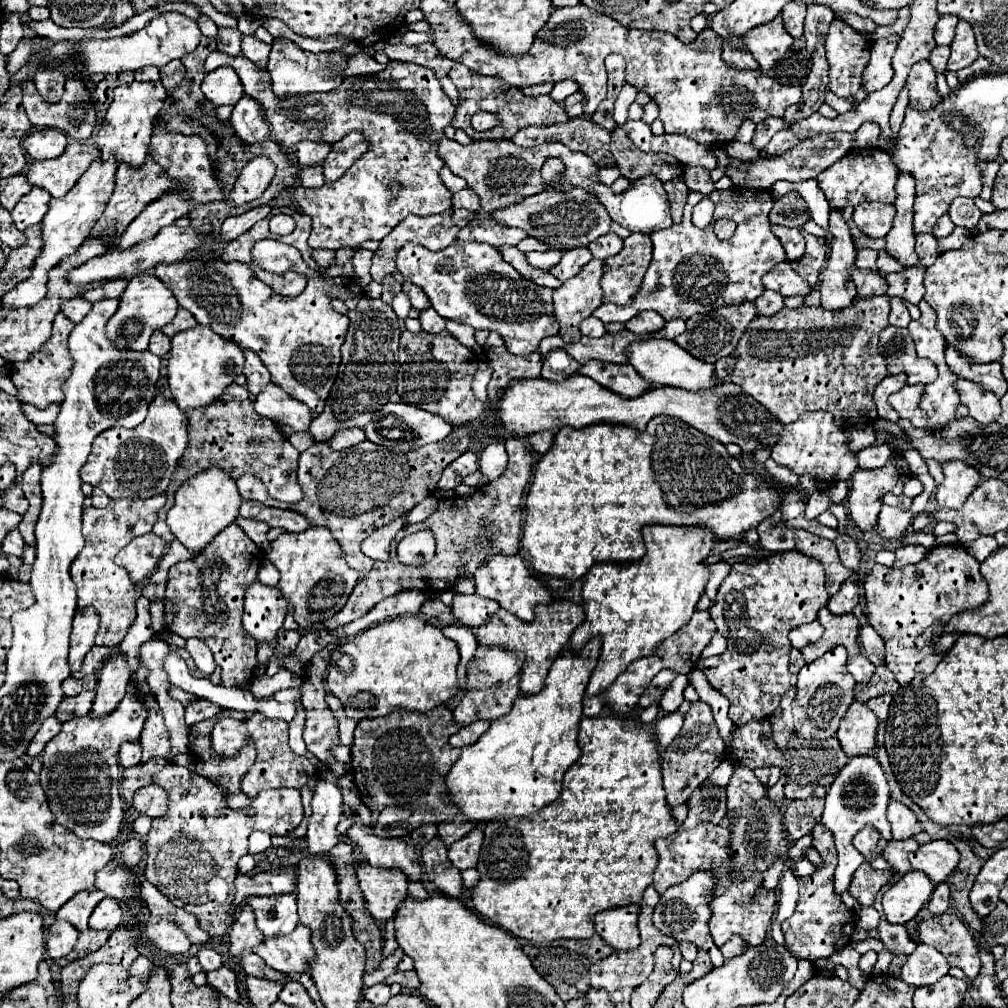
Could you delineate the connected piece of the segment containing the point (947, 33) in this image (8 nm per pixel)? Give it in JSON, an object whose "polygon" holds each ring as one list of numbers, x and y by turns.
{"polygon":[[943,15,935,27,935,41,937,45,951,45,953,37,955,37,955,25,957,25,957,17,955,15]]}

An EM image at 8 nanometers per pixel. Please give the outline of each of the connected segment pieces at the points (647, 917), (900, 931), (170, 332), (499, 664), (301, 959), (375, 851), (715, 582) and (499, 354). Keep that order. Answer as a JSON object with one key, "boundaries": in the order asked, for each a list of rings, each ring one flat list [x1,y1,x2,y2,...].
{"boundaries":[[[649,885,647,891,645,891,645,895,643,895,643,899,641,899,641,903,639,903,639,905,641,905,641,915,639,915,641,945,639,945,637,951,615,951,615,953,611,953,609,957,605,957,605,959,593,963,591,969,589,969,591,985,593,985,595,989,601,989,601,987,603,987,609,994,610,1000,614,1005,617,1005,617,1003,621,1005,621,1003,623,1003,623,987,639,987,639,985,653,973,653,967,655,967,653,951,655,951,659,945,667,945,667,947,673,949,671,965,673,965,675,971,679,969,681,951,679,951,679,947,677,947,677,941,675,941,673,937,665,937,665,935,661,935,661,933,653,927,653,923,651,923,651,915,653,915,653,909,655,909,657,903,659,903,659,893,655,891,653,885]],[[887,884,882,888,877,895,877,899,875,899,873,907,875,907,879,914,881,914,879,927,877,927,877,929,879,929,879,939,883,941,885,949,889,949,889,951,891,951,891,955,893,955,891,965,889,965,889,973,891,973,893,977,899,977,901,967,903,967,905,959,915,951,917,943,915,943,915,941,911,941,911,937,909,937,909,933,907,933,907,929,905,929,903,925,891,925,891,923,887,923,887,921,885,921,881,902,883,893,889,887,890,884]],[[179,309,177,315,175,315,175,319,173,319,169,325,165,325,161,331,163,331,167,337,173,337,175,333,185,331,185,329,191,329,191,327,195,327,195,325,197,325,195,317,193,317,187,309]],[[479,645,479,651,475,651,475,659,467,665,467,677,469,677,469,691,465,691,459,707,453,711,453,717,461,725,469,725,477,719,499,719,507,711,511,711,511,705,515,697,519,695,519,667,523,665,523,653,507,651,505,647,483,647]],[[297,925,289,935,277,935,275,939,263,939,255,953,275,971,281,973,305,973,309,971,309,961,315,955,311,945,311,929]],[[355,819,345,835,373,867,403,869,409,879,421,879,421,867,411,843,395,837,377,837,361,819]],[[721,559,719,563,713,563,713,565,709,565,709,571,711,571,711,579,709,579,709,583,707,583,707,587,705,587,705,593,711,601,715,599,715,593,717,593,717,589,719,589,721,585,721,581,727,577,727,567,731,567,729,563,727,563,727,559]],[[491,331,487,337,487,343,483,345,487,359,493,363,493,379,491,387,511,387,519,379,531,379,539,377,541,373,541,355,531,353,531,355,511,355,505,349,503,337,497,331]]]}

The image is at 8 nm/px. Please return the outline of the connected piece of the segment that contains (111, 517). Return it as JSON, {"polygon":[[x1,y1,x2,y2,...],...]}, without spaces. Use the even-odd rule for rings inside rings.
{"polygon":[[157,495,151,499,117,499,111,501,105,509,87,507,83,511,83,537,85,547,71,563,71,579,77,585,77,597,79,607,93,605,101,617,101,627,97,633,95,645,105,647,117,647,123,637,127,635,131,623,135,621,135,599,137,589,131,583,127,571,119,565,115,565,115,555,133,539,139,535,145,535,155,525,159,509,165,505,165,495]]}

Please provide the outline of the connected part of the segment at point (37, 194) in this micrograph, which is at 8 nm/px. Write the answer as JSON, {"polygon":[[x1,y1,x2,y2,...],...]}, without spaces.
{"polygon":[[33,187,27,195,23,195,23,199,19,199,15,209,11,211,13,223,17,225,17,229,25,231,27,227,41,223,43,215,47,213,49,199,51,199,51,195,47,191,43,191,41,187]]}

